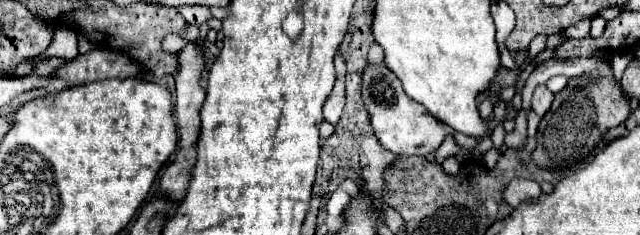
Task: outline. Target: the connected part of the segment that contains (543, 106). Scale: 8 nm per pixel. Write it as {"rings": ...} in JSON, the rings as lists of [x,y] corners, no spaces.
{"rings":[[[539,85],[533,93],[533,111],[539,117],[543,117],[551,109],[551,101],[553,101],[553,93],[545,85]]]}

